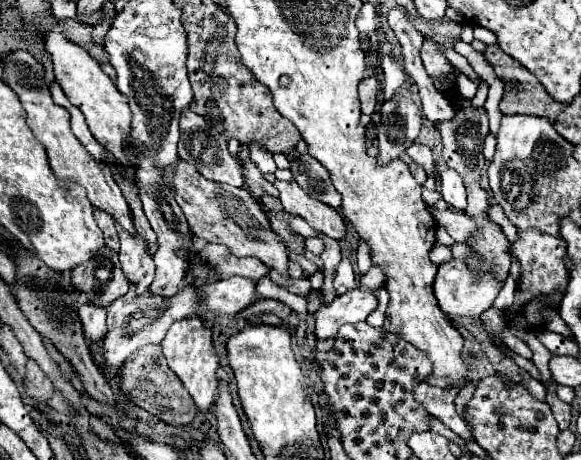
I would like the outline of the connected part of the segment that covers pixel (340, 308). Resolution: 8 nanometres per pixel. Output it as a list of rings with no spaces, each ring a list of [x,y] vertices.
[[[361,288],[349,290],[337,296],[331,304],[321,306],[315,316],[315,334],[319,340],[335,338],[337,330],[349,322],[365,320],[377,308],[377,298],[373,292],[365,292]]]

